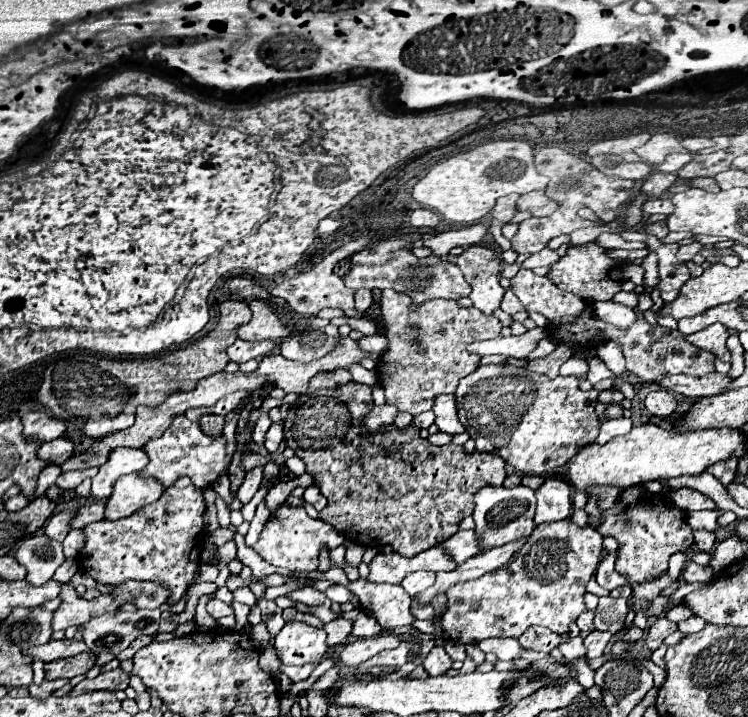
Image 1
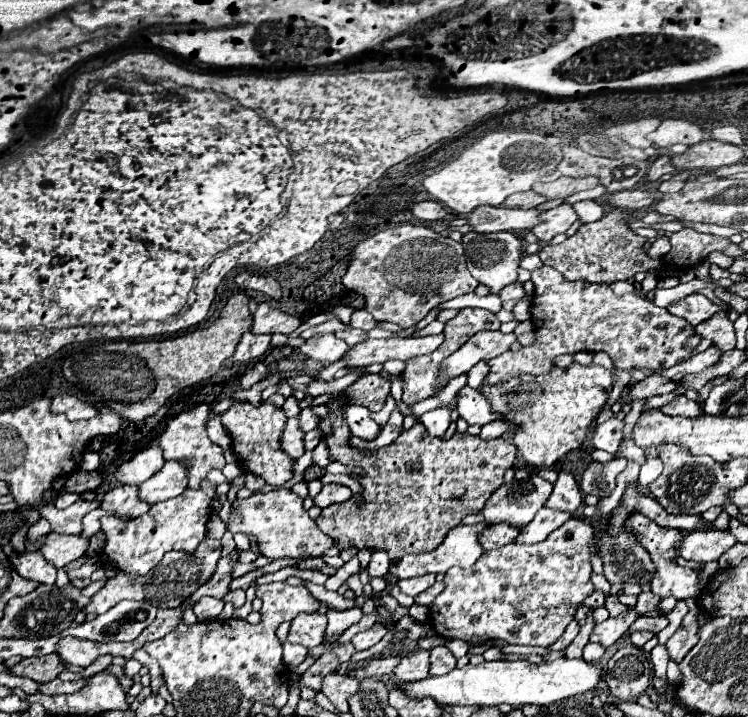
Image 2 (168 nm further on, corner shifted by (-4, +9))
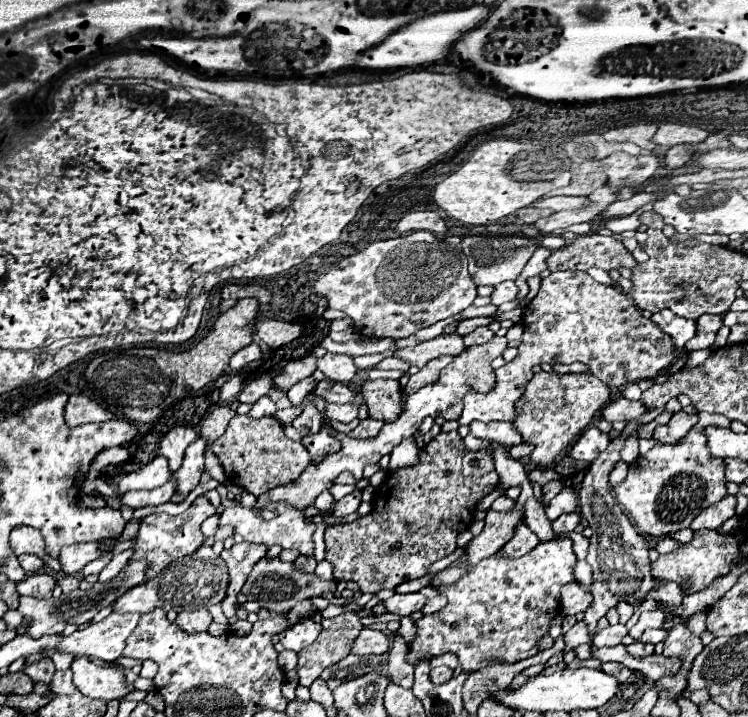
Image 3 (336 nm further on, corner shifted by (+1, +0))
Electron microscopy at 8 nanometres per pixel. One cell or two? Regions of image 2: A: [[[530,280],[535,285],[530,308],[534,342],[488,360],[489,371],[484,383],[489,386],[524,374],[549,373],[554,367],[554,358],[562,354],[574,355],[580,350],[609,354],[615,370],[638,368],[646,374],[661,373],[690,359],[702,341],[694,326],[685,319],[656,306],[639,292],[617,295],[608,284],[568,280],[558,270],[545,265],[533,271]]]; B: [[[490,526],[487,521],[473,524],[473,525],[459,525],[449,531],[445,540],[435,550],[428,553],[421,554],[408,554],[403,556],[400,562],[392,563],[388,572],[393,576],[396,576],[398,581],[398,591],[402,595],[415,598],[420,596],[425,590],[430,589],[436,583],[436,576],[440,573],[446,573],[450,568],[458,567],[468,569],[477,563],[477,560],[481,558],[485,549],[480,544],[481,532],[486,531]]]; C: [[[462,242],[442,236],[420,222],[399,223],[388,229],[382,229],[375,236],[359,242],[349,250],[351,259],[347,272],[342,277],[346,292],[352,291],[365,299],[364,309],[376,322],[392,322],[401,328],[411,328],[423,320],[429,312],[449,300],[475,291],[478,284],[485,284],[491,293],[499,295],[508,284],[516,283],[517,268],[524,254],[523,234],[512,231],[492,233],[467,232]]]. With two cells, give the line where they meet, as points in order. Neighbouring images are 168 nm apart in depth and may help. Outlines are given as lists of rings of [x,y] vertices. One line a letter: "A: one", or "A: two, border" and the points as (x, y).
A: one
B: two, border (434, 575), (429, 573), (400, 579)
C: two, border (462, 242), (466, 267), (472, 277), (480, 283)

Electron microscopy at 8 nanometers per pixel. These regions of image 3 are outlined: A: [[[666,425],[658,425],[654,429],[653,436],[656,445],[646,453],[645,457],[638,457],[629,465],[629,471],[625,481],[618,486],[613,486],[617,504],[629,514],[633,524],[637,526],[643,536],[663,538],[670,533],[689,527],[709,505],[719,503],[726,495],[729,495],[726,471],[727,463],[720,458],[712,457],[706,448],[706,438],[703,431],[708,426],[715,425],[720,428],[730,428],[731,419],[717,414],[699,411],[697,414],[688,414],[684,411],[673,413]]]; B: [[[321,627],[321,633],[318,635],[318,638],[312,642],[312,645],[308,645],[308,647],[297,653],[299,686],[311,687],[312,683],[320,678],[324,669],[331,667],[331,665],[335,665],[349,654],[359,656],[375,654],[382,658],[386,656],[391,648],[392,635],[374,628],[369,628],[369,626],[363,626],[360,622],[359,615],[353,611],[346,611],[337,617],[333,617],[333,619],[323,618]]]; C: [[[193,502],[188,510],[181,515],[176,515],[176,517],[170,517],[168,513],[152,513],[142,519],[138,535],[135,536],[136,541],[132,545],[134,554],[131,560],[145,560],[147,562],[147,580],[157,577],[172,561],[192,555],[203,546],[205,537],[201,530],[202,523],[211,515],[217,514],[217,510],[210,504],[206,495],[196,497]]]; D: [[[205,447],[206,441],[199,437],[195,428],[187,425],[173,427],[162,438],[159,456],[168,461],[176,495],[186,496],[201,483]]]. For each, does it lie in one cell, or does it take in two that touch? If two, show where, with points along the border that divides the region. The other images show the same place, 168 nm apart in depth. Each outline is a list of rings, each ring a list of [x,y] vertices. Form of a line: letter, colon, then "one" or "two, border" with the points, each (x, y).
A: two, border (697, 413), (697, 421), (684, 436), (670, 443), (657, 442)
B: two, border (363, 626), (351, 644), (351, 653)
C: one
D: two, border (199, 438), (185, 449), (181, 464), (171, 472)

